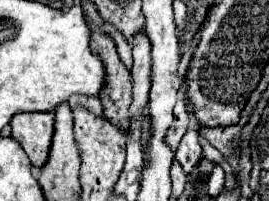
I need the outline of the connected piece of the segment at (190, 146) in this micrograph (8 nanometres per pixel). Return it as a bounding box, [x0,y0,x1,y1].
[176,129,202,175]

